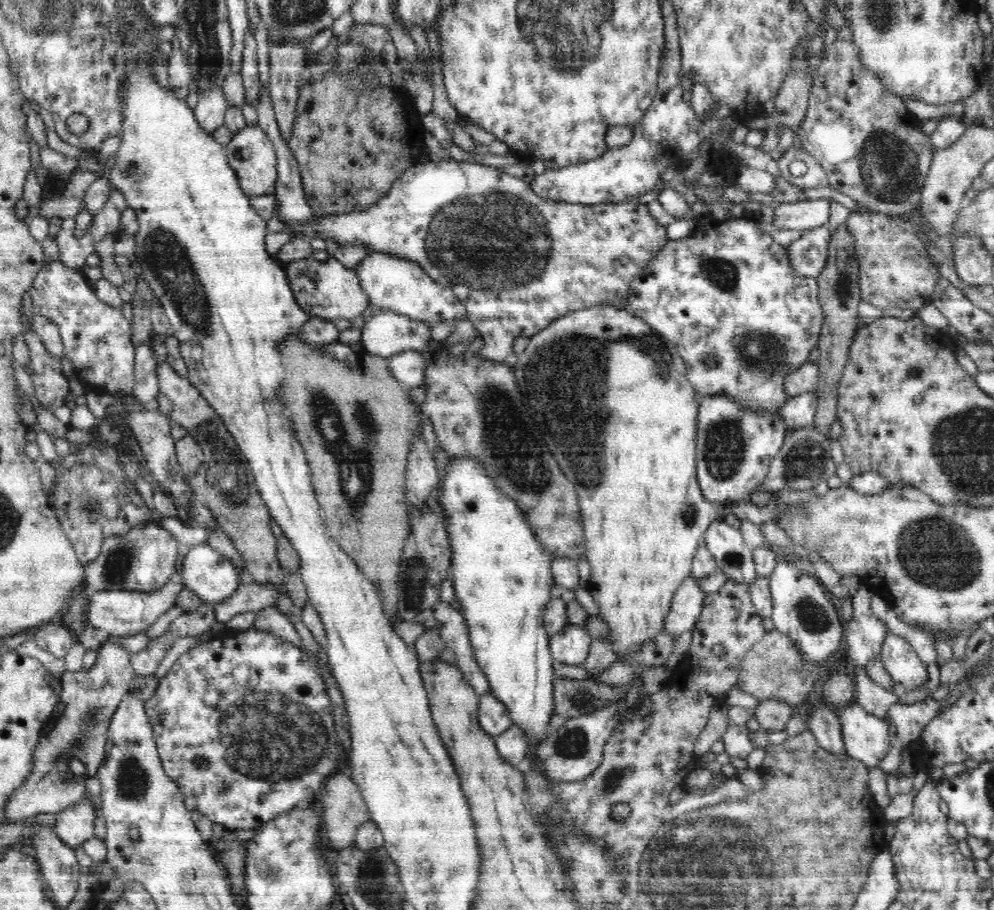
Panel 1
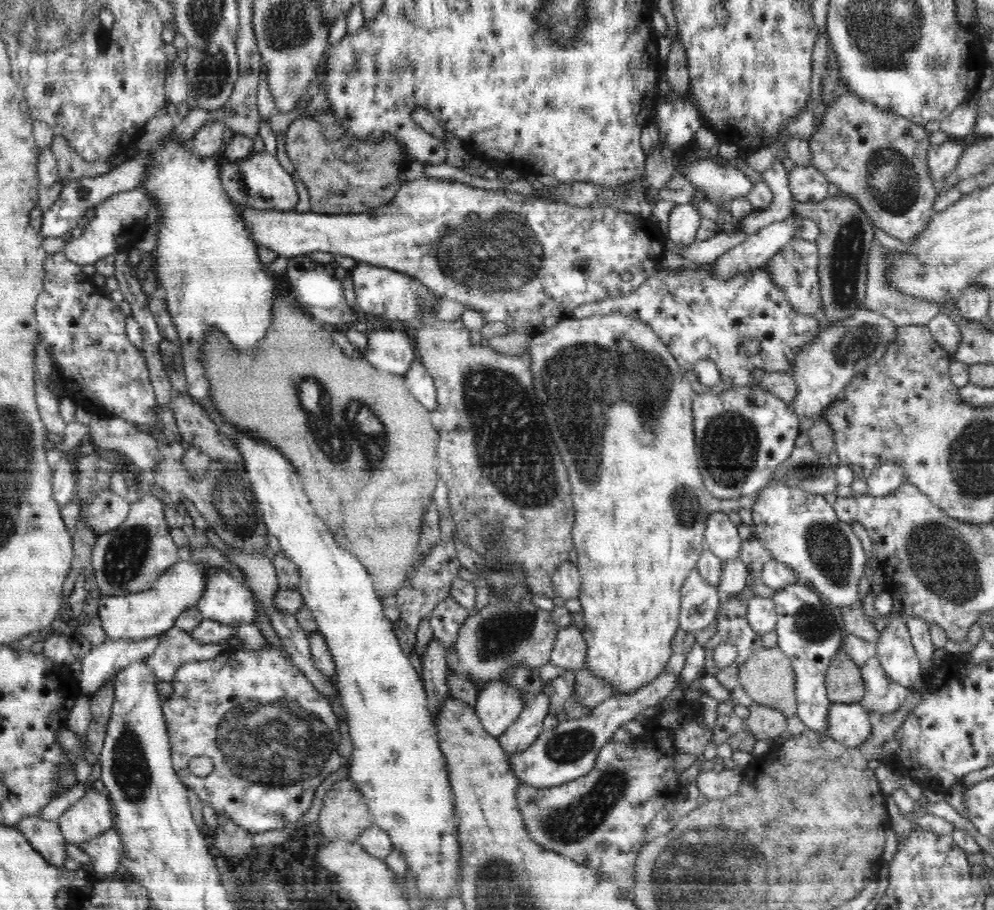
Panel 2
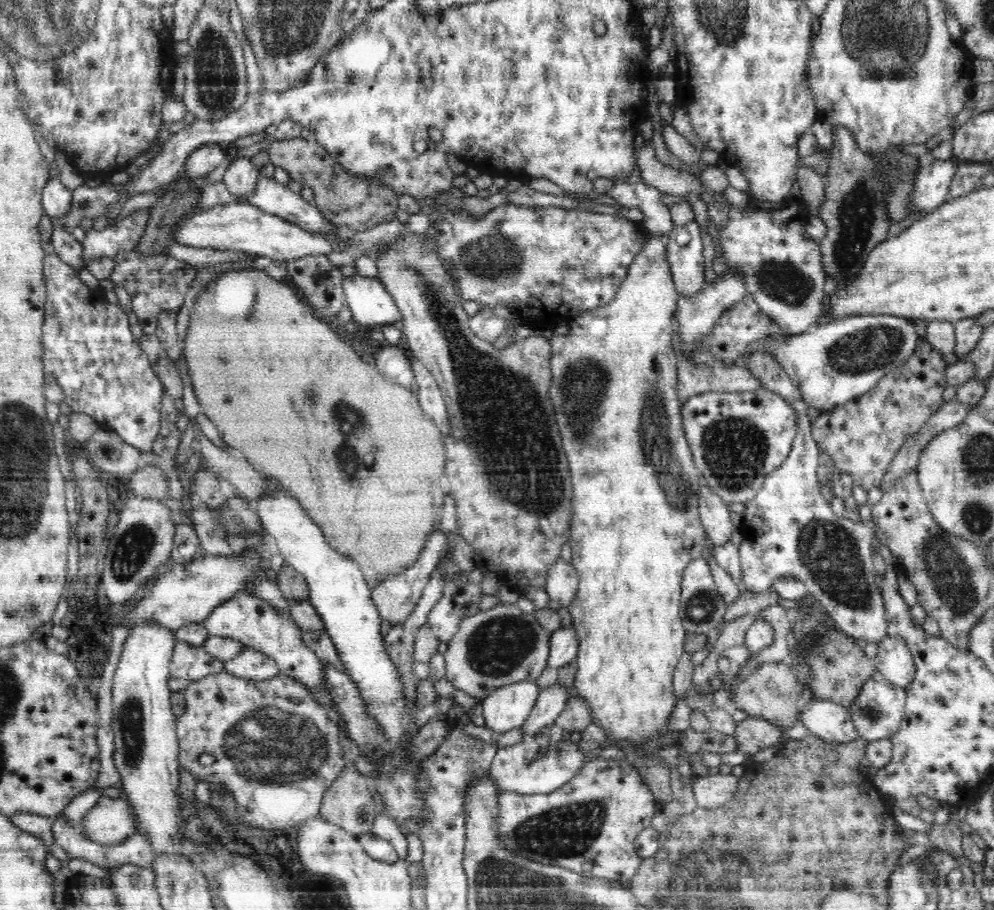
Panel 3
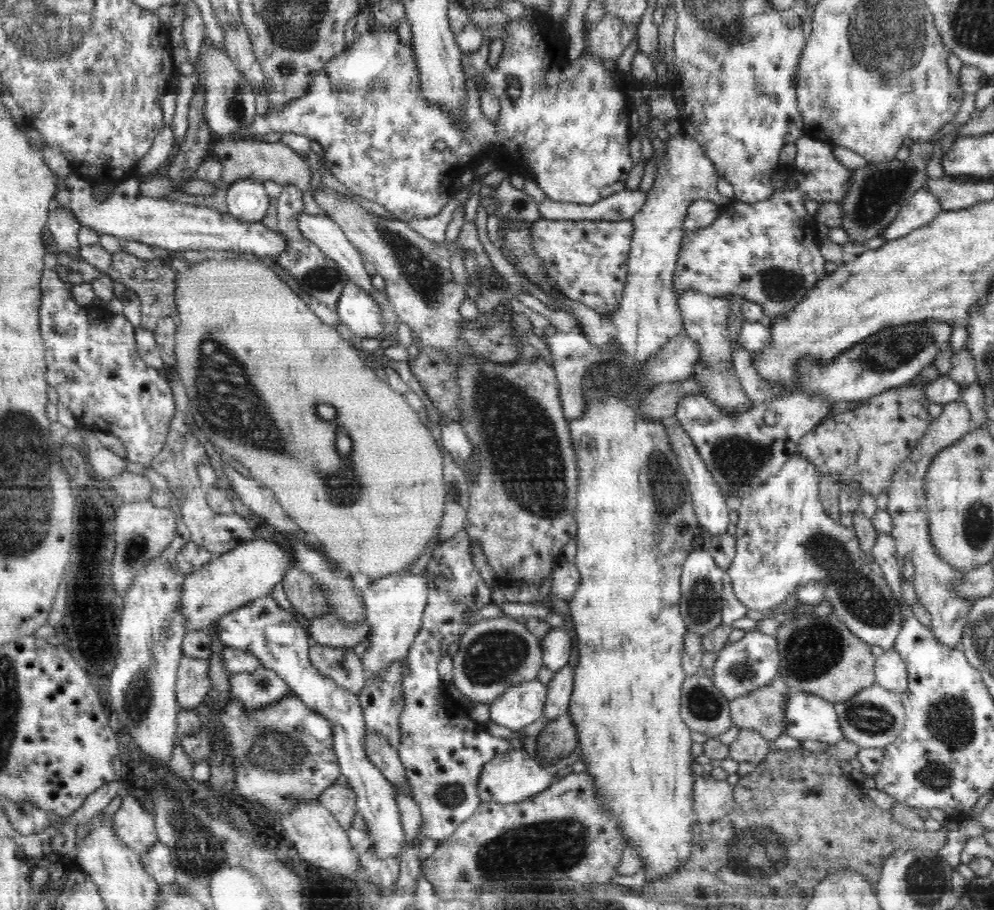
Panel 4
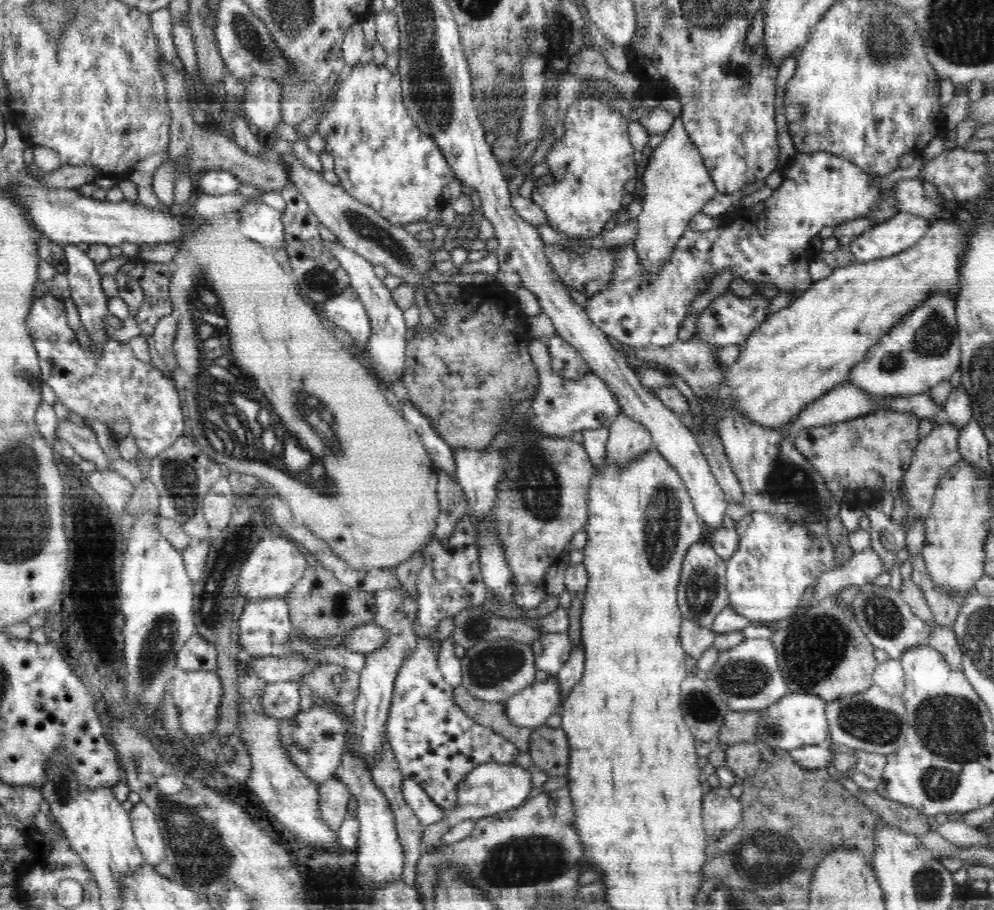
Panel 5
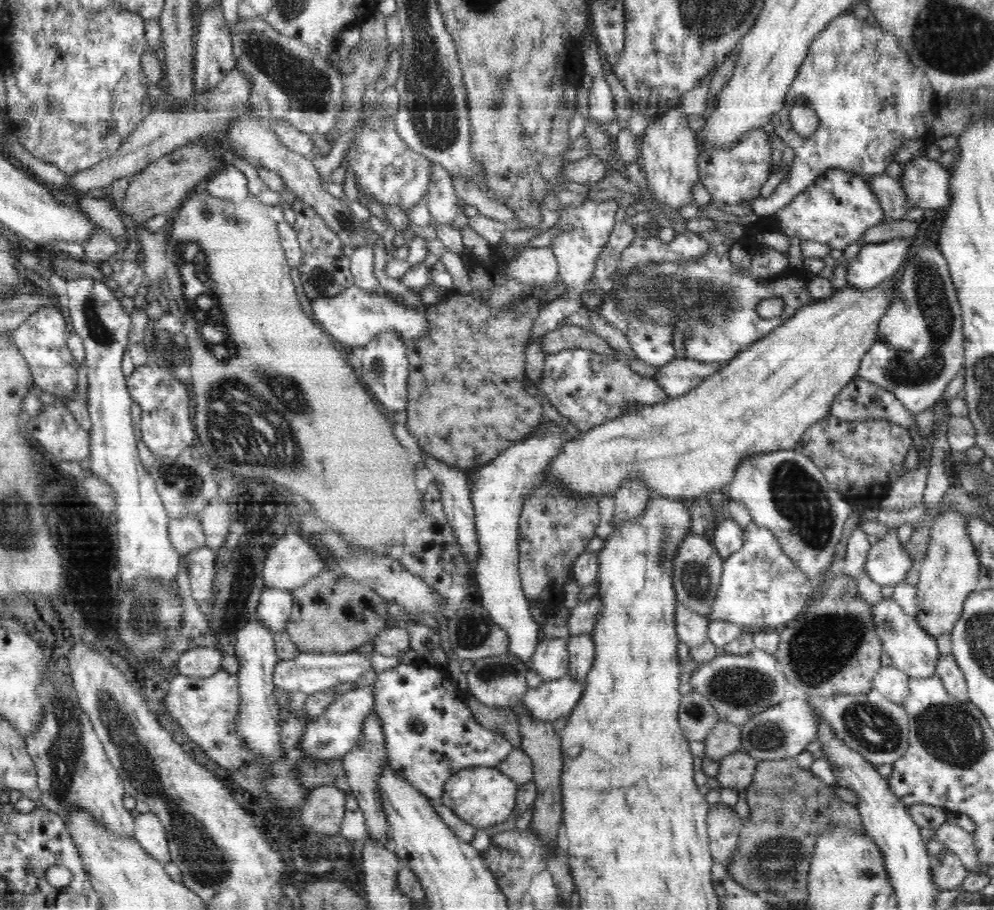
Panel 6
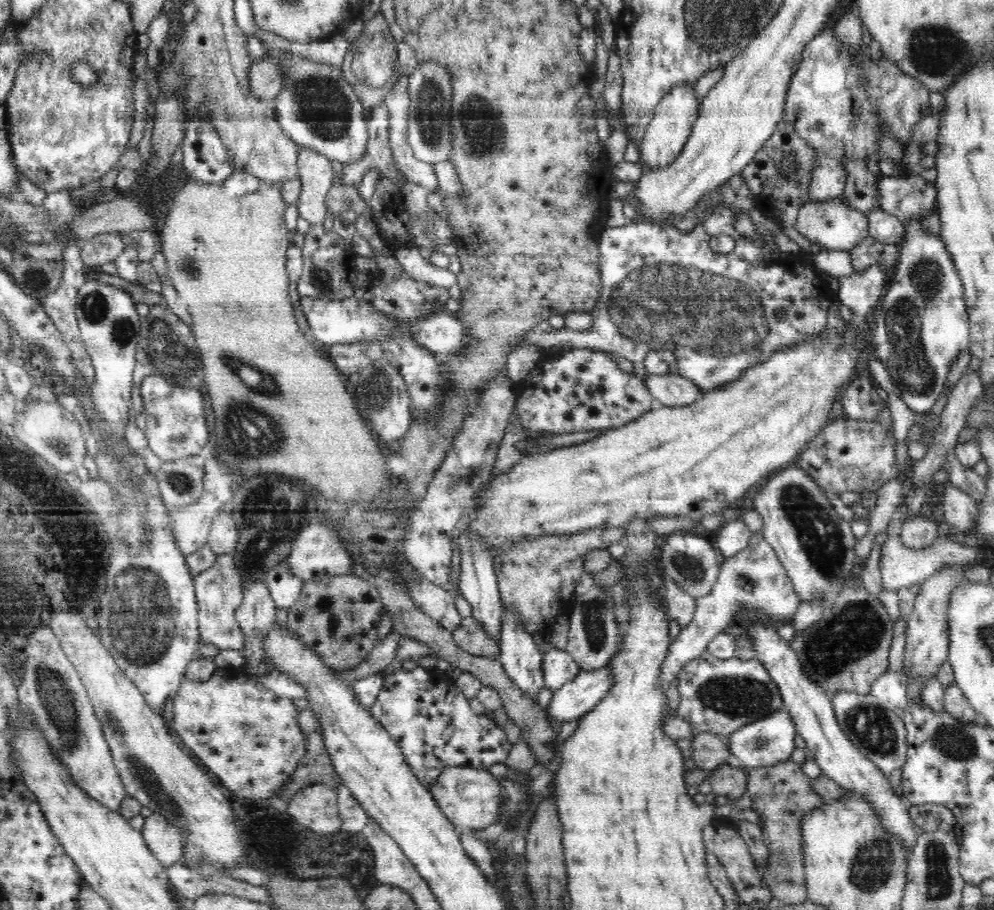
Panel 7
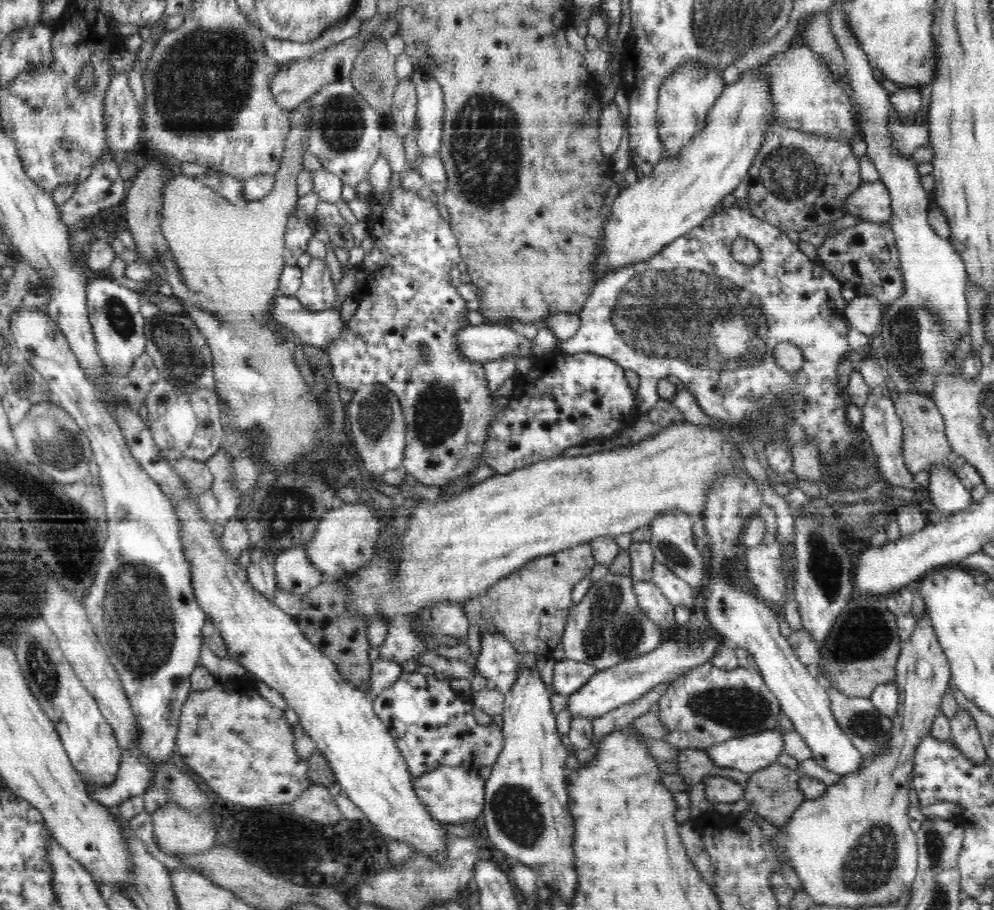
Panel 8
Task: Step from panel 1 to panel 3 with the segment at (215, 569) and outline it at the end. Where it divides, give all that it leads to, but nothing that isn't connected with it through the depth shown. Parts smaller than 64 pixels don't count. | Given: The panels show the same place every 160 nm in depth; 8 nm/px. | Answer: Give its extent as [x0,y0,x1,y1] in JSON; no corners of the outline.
[203,592,336,710]

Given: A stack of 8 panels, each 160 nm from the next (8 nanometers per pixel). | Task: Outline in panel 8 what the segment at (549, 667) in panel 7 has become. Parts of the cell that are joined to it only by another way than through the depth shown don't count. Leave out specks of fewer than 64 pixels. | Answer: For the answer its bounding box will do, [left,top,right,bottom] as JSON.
[552,660,598,696]

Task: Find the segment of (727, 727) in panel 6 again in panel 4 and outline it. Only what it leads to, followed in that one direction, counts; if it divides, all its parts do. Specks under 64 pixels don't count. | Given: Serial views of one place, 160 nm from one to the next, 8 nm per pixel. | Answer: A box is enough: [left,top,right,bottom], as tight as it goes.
[729,674,792,742]

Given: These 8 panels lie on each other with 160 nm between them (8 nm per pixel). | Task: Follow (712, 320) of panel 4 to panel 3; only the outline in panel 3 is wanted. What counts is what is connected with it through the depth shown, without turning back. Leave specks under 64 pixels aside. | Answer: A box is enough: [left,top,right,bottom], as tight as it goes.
[666,222,706,298]

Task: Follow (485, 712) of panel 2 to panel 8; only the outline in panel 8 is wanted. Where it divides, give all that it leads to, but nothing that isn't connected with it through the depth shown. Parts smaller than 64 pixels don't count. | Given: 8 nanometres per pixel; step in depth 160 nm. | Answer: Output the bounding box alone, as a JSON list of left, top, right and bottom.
[568,640,728,717]

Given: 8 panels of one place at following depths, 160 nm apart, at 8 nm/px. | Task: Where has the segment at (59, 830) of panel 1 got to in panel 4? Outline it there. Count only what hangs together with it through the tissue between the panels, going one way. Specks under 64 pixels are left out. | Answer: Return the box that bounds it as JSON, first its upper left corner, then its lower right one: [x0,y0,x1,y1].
[114,795,159,854]

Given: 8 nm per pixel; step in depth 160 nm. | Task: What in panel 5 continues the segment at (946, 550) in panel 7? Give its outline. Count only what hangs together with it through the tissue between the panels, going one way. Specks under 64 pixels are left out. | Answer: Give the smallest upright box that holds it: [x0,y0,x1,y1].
[813,548,885,603]

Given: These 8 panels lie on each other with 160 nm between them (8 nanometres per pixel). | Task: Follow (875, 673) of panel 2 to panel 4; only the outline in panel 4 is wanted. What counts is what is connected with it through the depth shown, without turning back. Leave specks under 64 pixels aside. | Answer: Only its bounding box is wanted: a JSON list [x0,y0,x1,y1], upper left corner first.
[835,683,905,748]

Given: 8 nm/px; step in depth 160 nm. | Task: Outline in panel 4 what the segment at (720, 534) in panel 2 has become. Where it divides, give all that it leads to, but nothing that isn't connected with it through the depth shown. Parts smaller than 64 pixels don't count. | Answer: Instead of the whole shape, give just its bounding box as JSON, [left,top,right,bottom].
[664,416,730,535]

